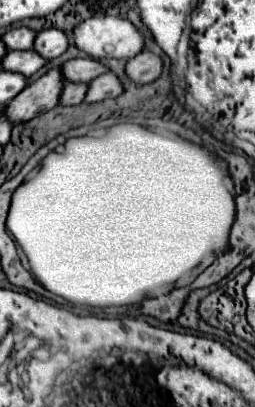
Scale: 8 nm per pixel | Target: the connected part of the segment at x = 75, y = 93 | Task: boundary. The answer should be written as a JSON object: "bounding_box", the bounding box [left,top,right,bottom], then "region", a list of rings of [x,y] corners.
{"bounding_box":[58,83,88,105],"region":[[[66,83],[58,105],[80,105],[84,101],[88,85],[86,83]]]}

